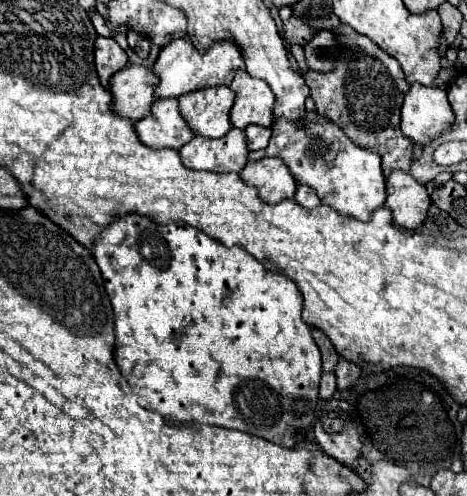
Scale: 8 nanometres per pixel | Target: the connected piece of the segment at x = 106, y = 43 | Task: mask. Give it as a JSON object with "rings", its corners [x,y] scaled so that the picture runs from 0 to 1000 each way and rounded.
{"rings":[[[208,75],[203,83],[203,135],[212,163],[233,179],[233,159],[276,127],[272,107],[238,75]]]}

